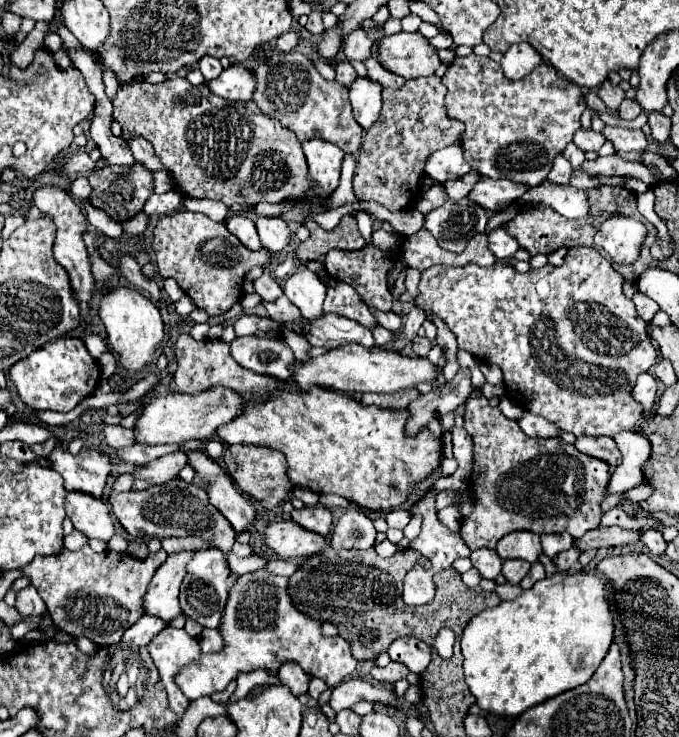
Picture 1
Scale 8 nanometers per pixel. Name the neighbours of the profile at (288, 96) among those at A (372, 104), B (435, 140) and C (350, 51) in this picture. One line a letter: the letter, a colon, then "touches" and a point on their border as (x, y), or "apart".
A: touches (352, 113)
B: touches (361, 143)
C: apart

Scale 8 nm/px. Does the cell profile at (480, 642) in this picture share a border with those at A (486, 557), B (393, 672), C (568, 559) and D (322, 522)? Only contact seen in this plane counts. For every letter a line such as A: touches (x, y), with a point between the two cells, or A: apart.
A: apart
B: apart
C: touches (564, 571)
D: apart

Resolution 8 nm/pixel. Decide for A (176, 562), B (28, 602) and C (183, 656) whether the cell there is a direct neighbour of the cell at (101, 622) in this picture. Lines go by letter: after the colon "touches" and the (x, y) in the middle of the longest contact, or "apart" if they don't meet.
A: touches (150, 581)
B: touches (40, 596)
C: apart

